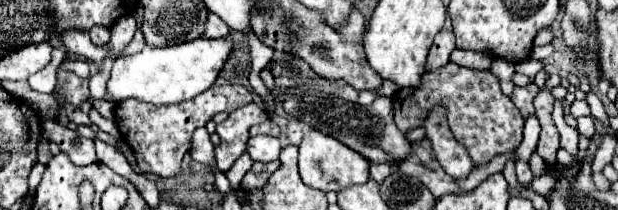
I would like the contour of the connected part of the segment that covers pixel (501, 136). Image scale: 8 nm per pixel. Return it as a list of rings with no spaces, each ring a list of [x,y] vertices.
[[[449,62],[437,70],[431,70],[423,76],[423,82],[415,90],[397,90],[393,96],[395,108],[395,124],[401,132],[409,132],[413,128],[423,126],[427,114],[435,108],[443,106],[447,112],[447,122],[453,136],[465,144],[475,164],[487,164],[493,156],[515,150],[523,140],[525,120],[521,112],[515,108],[511,98],[507,98],[499,88],[499,78],[489,70],[469,70]]]

